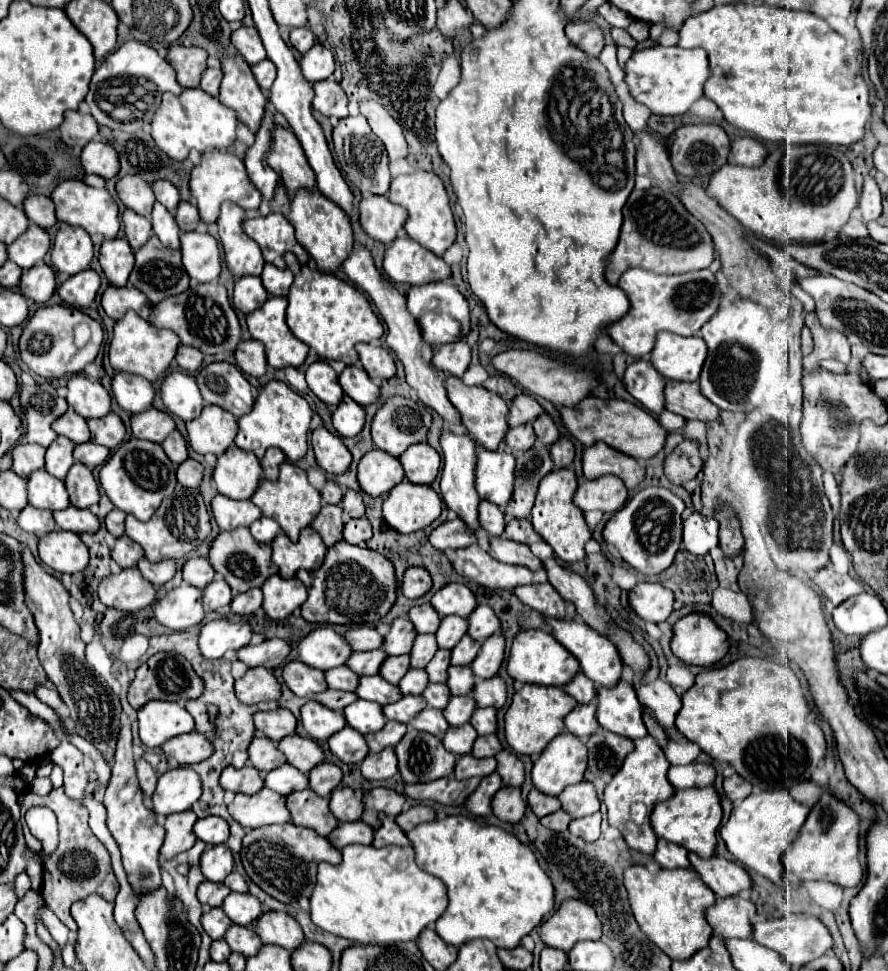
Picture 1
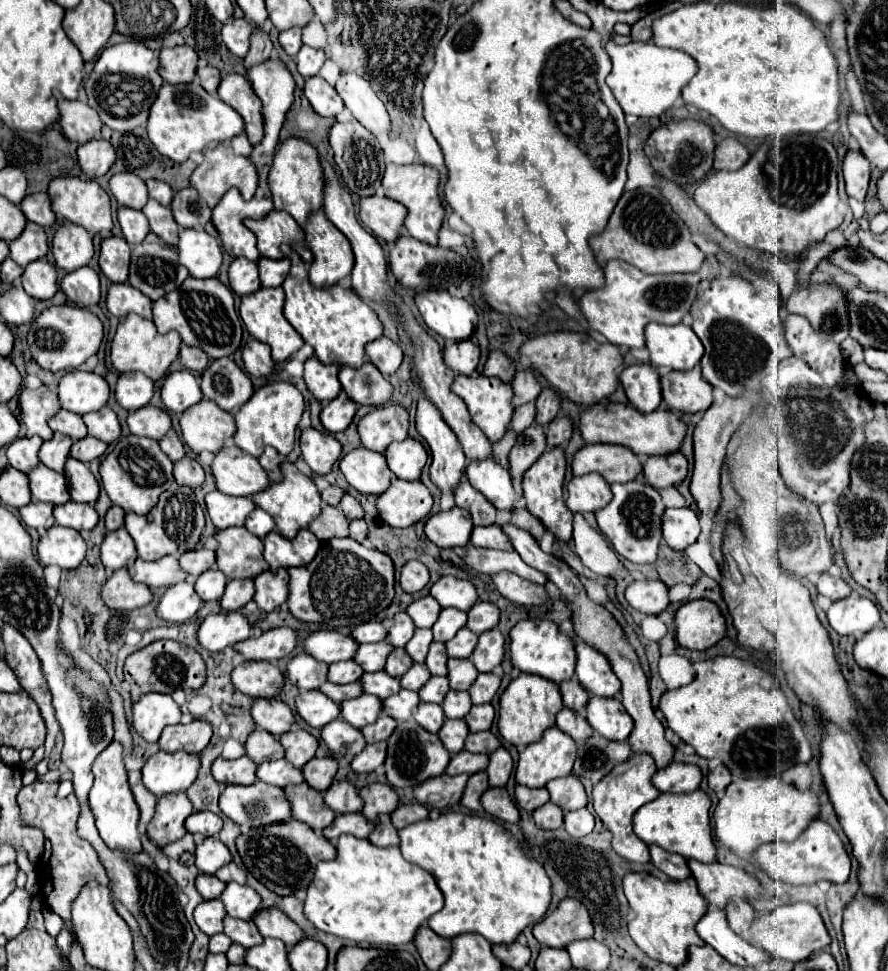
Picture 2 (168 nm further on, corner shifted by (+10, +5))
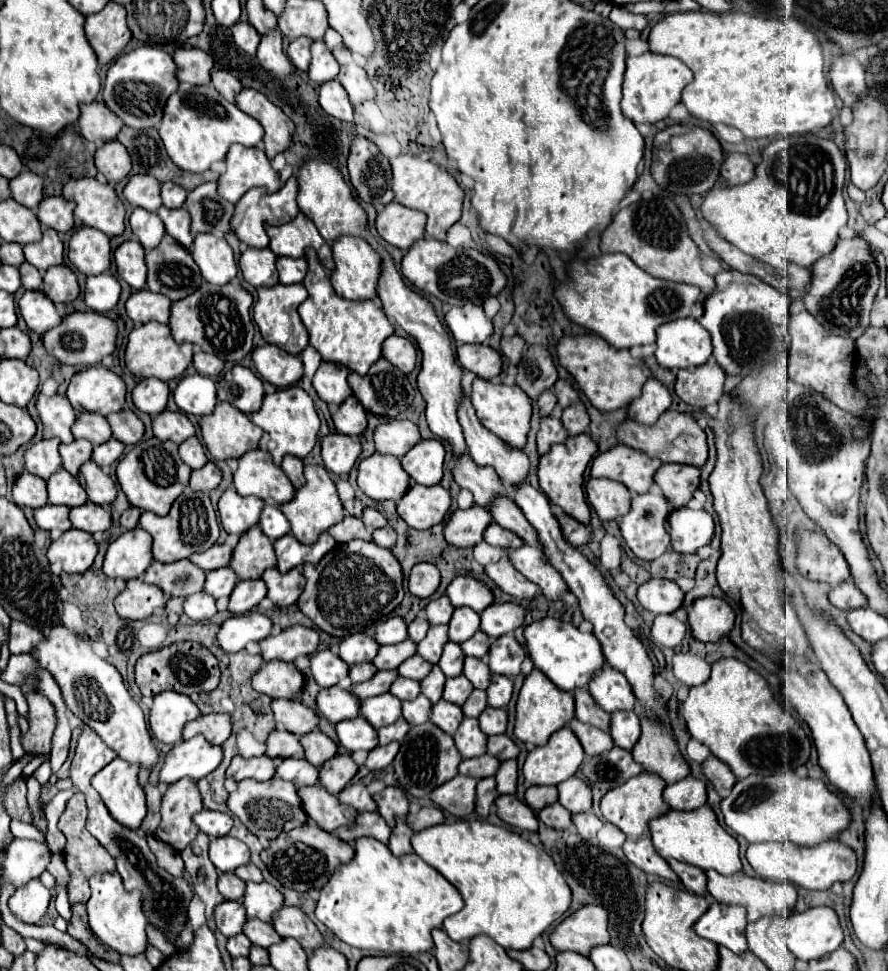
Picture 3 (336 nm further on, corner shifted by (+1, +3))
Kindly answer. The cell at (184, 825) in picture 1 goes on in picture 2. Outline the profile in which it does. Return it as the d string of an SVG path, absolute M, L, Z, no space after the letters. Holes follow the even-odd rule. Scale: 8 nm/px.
M172 793L168 797L160 797L156 803L156 813L148 823L146 835L156 847L164 847L174 843L186 835L184 821L192 813L192 803L184 793Z

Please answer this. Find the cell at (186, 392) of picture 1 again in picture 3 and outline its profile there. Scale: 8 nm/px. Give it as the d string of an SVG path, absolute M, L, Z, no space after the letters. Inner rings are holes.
M187 375L179 381L177 389L173 391L175 403L183 413L191 413L195 417L203 417L213 413L217 405L215 383L205 375Z

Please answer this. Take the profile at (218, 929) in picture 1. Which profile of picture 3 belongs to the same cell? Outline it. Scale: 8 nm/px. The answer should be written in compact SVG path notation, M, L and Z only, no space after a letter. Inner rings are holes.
M225 901L225 903L217 905L217 909L215 909L215 921L217 921L217 929L225 937L233 937L233 935L241 933L243 925L247 921L243 903L241 901Z

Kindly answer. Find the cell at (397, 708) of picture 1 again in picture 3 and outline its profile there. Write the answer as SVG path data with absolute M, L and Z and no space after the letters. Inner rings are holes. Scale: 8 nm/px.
M419 695L413 701L403 701L403 717L409 725L421 725L429 719L431 701L425 695Z

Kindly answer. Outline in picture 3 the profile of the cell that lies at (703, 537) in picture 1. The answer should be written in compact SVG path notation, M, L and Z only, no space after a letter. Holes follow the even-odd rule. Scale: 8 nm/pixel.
M689 507L683 509L675 509L669 515L669 535L671 535L671 547L673 551L681 551L683 555L689 553L697 553L697 549L701 549L703 545L707 545L711 541L713 535L713 517L707 511L693 511Z

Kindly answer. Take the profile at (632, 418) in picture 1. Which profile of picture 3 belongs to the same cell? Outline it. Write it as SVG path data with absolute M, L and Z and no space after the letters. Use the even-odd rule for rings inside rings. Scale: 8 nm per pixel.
M671 409L665 411L657 419L657 423L651 425L651 427L645 427L645 425L639 425L639 423L633 423L633 421L623 421L623 425L617 431L617 437L621 439L621 443L631 445L635 449L641 449L649 457L659 459L661 463L687 463L687 465L703 467L707 457L709 457L705 431L697 425L697 421L691 415L679 413L679 411L671 411Z

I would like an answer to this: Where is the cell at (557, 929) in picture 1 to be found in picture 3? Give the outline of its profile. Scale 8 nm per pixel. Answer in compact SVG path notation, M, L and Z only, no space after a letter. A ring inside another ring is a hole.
M583 905L561 921L551 933L551 945L559 951L589 955L591 947L609 943L609 913L597 905Z

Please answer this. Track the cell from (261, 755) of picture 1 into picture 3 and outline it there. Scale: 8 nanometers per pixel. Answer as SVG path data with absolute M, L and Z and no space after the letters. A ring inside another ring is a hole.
M275 729L267 739L267 755L277 757L303 757L303 747L299 743L299 737L289 731Z

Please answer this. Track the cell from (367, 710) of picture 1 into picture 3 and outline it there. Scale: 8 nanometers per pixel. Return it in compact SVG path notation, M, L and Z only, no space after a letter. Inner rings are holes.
M379 695L379 697L369 697L361 701L361 715L375 727L381 729L385 725L395 723L401 717L401 701L391 695Z

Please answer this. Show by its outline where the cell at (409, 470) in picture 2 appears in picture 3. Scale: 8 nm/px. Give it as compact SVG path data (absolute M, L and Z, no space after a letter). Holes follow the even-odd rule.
M423 439L403 457L401 465L415 483L437 485L443 477L443 459L443 443L437 439Z

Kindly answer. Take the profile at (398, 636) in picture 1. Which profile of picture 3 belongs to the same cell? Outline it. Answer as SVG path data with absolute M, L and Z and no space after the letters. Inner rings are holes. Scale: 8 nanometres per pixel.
M421 611L417 617L415 617L415 621L411 621L409 623L409 639L413 639L415 643L419 643L425 635L427 635L427 631L429 631L429 621L425 619L425 613Z

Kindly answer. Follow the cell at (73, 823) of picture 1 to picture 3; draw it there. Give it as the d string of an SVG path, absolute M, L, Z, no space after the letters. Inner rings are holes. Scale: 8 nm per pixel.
M77 791L69 803L67 803L67 809L65 813L61 815L59 819L59 829L63 831L63 835L67 837L67 845L65 845L65 851L63 851L63 857L65 857L65 863L71 871L71 881L69 881L69 903L75 905L75 903L87 903L89 895L91 895L91 889L89 889L89 879L91 875L95 873L105 873L105 871L115 871L115 859L103 849L103 845L85 829L85 819L87 819L87 805L85 805L85 797Z

